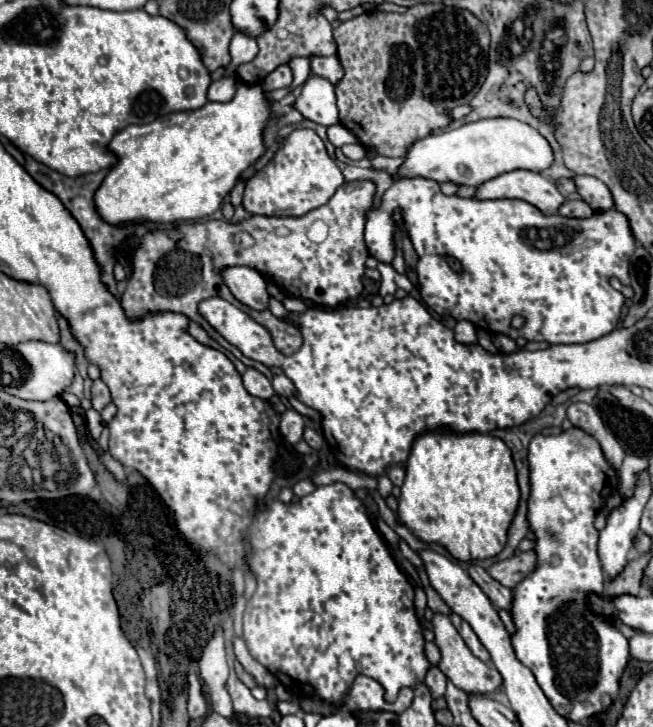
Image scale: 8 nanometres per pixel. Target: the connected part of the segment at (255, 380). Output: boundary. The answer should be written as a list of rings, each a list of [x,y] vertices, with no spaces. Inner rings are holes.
[[[248,368],[248,370],[242,374],[242,382],[244,382],[244,388],[246,388],[250,394],[258,396],[258,398],[268,400],[268,398],[274,394],[270,380],[268,380],[262,372],[258,372],[256,368]]]

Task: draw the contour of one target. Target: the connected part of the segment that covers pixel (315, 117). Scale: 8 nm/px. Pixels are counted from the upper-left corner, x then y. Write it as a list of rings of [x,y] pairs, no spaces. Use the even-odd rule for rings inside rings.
[[[310,76],[304,86],[300,98],[294,102],[294,108],[308,120],[324,126],[338,124],[338,108],[336,108],[336,94],[334,86],[324,80]]]

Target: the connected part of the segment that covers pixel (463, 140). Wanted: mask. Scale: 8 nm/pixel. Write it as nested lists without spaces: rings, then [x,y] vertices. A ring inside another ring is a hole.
[[[488,118],[416,140],[400,166],[400,176],[424,176],[436,182],[452,180],[462,186],[480,186],[512,170],[544,172],[552,162],[552,146],[536,128],[514,118]]]

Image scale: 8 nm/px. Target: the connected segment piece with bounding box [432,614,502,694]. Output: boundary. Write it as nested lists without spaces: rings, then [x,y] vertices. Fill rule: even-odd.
[[[434,614],[432,618],[432,624],[434,624],[434,634],[436,634],[436,644],[442,652],[442,660],[438,664],[438,668],[448,676],[448,680],[454,682],[456,688],[464,690],[466,694],[492,694],[492,692],[498,692],[500,686],[502,686],[502,676],[496,668],[490,668],[488,664],[480,662],[480,658],[476,658],[466,642],[460,638],[458,630],[452,626],[450,618],[446,614]]]

